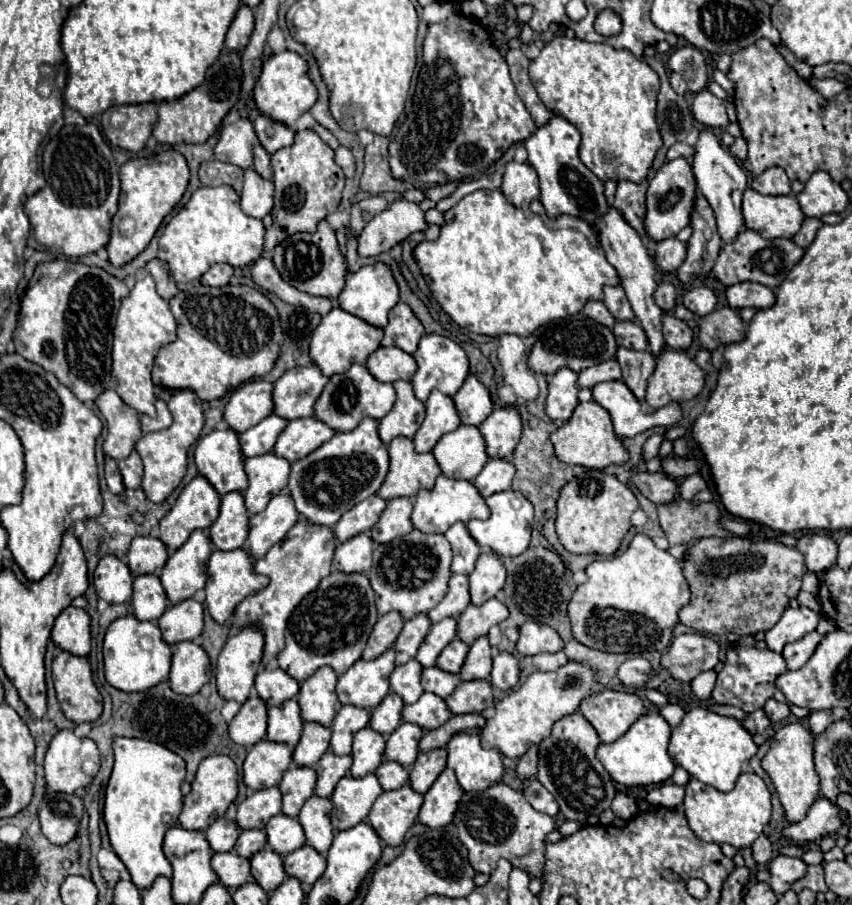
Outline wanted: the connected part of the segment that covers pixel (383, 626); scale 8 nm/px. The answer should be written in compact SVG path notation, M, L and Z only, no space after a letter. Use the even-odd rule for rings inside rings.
M387 612L383 616L379 616L369 642L363 650L363 658L365 660L373 660L377 656L381 656L387 648L391 648L399 636L399 632L403 630L403 616L399 616L399 612Z

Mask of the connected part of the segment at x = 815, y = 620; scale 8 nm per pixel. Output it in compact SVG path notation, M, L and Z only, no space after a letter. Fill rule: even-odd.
M805 606L787 608L781 620L765 634L767 648L773 652L783 652L785 644L801 640L805 634L813 632L817 624L819 624L819 616L813 610Z

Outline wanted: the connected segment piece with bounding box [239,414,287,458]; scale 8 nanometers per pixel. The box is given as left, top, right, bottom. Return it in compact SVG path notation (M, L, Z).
M271 414L265 420L261 420L259 424L255 424L253 428L245 430L239 436L243 456L251 458L251 456L259 456L259 454L271 452L285 426L287 426L287 420L279 420L279 416Z

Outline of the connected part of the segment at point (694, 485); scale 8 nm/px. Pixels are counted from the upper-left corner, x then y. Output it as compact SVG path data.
M693 474L693 476L687 476L683 480L683 484L679 486L679 496L683 500L691 500L697 492L701 492L703 488L707 488L707 482L699 476L699 474Z

